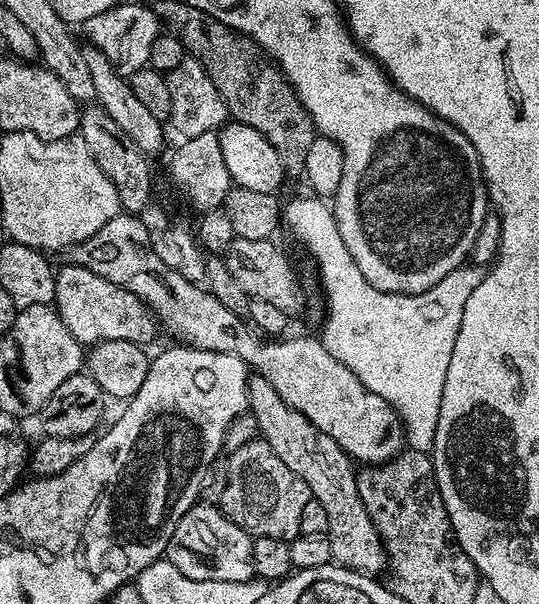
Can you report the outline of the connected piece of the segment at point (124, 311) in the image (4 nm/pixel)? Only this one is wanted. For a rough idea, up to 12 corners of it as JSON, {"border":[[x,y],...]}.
{"border":[[71,263],[53,306],[78,343],[146,345],[156,320],[140,297]]}

